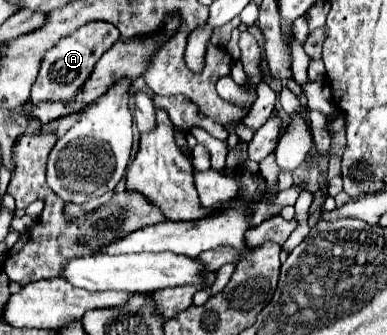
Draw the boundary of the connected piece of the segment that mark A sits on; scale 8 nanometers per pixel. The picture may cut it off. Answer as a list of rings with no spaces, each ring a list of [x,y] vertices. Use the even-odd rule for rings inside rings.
[[[104,21],[88,23],[80,27],[76,33],[72,33],[70,37],[64,37],[44,55],[38,79],[32,85],[30,101],[74,101],[78,89],[82,89],[82,81],[90,77],[102,53],[106,53],[106,49],[110,49],[110,45],[114,45],[116,39],[120,39],[118,29]]]

